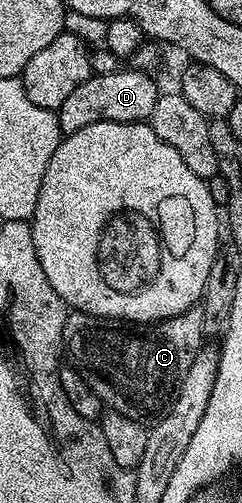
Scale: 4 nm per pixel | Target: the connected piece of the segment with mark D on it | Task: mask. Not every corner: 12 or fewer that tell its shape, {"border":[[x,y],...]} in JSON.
{"border":[[151,73],[93,74],[58,111],[64,136],[99,122],[144,122]]}

